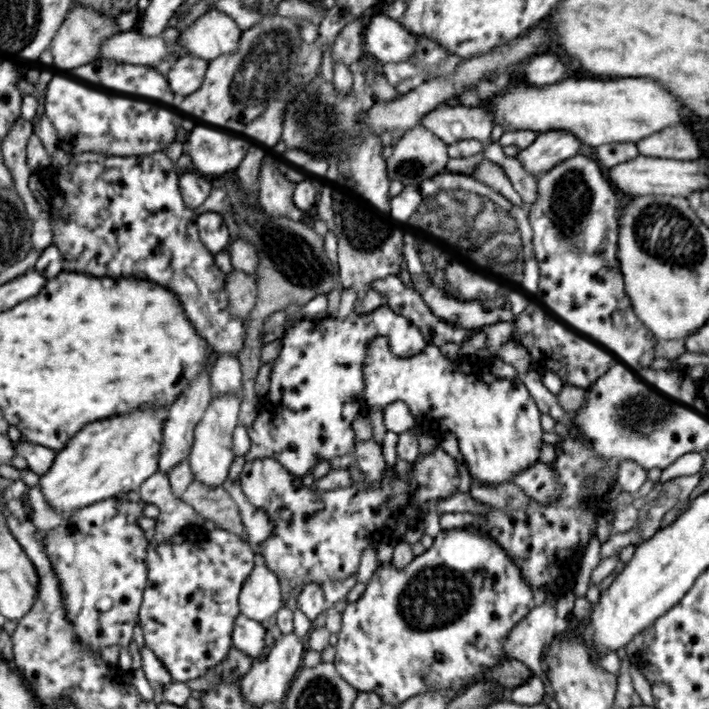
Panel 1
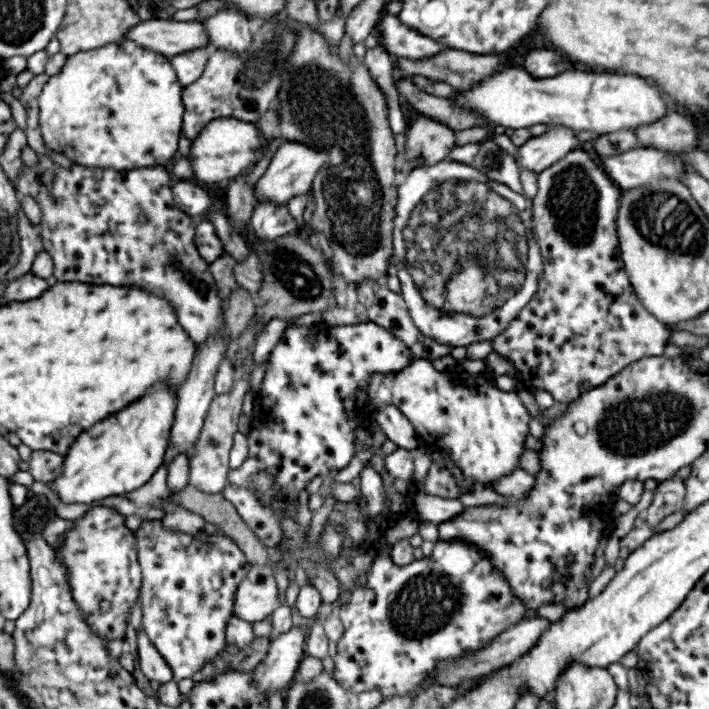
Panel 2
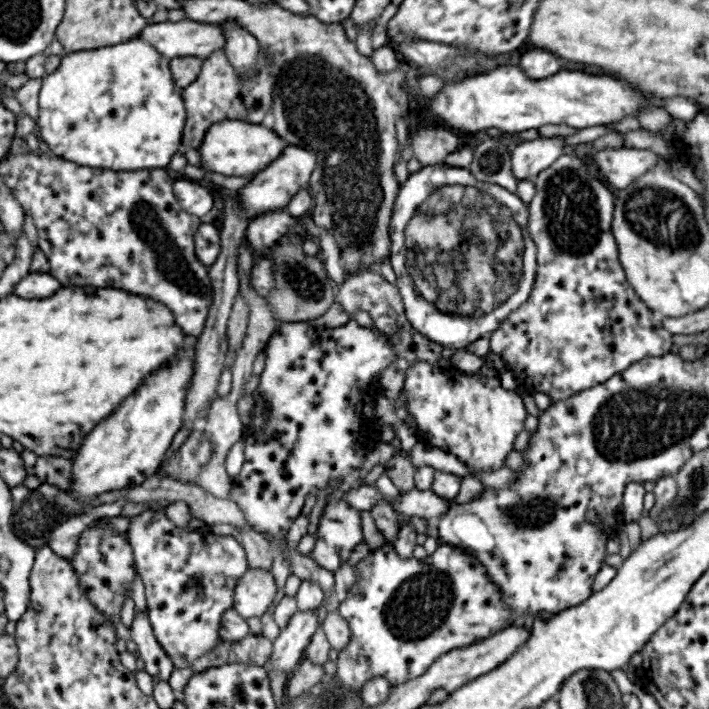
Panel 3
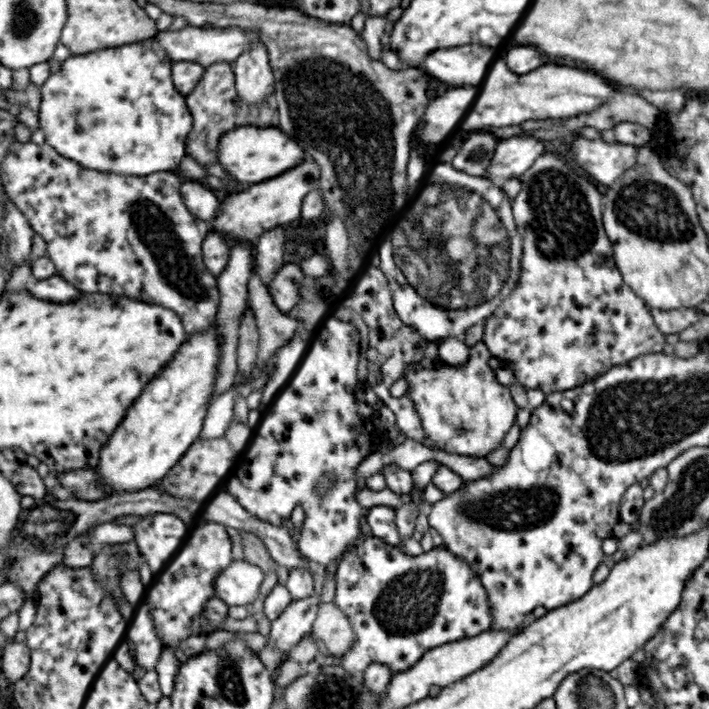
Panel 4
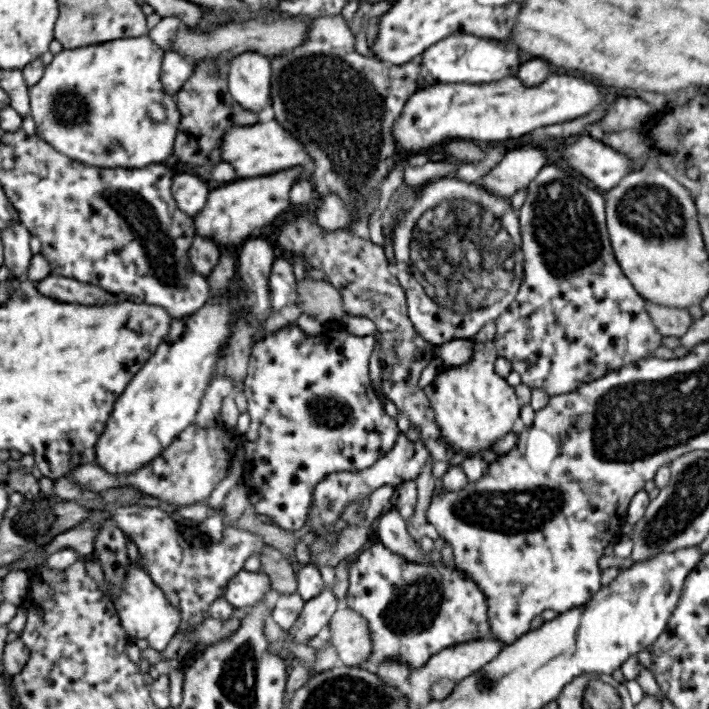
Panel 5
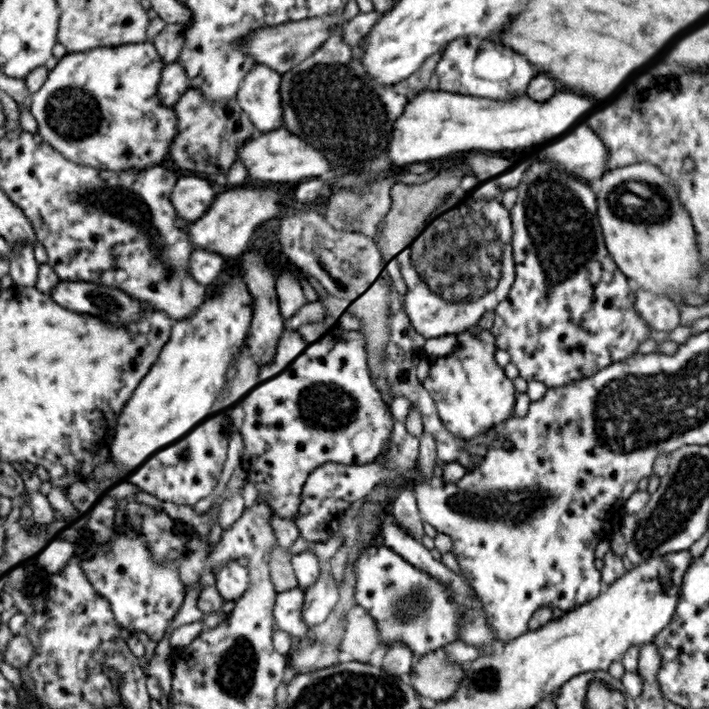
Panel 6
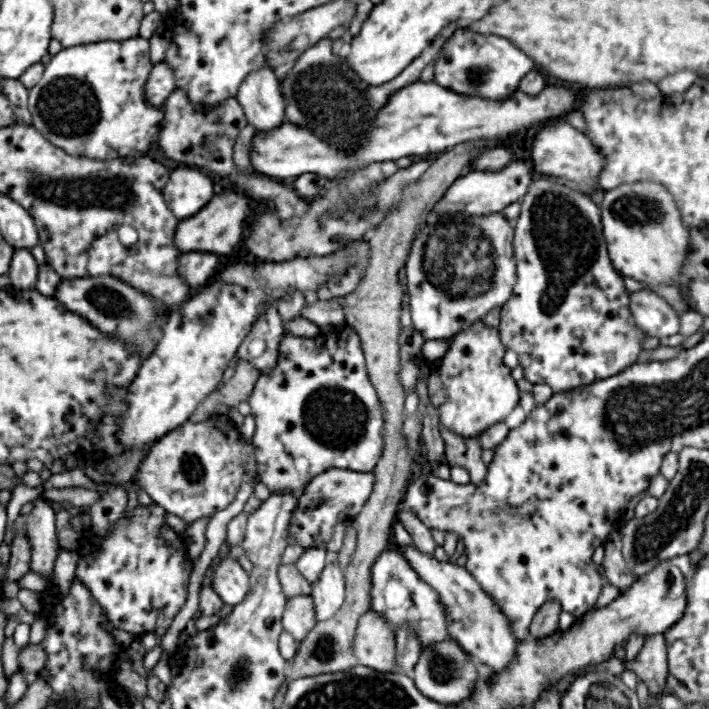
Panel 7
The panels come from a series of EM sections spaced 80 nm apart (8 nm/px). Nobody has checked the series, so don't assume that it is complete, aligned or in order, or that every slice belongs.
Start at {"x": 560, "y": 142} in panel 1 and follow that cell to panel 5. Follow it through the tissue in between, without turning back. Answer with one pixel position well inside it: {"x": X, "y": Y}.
{"x": 519, "y": 167}

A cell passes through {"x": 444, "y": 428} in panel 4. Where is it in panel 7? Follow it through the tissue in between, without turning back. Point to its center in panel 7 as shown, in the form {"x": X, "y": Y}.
{"x": 471, "y": 389}

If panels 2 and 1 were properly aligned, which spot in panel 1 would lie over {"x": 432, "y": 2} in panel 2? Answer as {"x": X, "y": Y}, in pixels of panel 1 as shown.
{"x": 428, "y": 10}

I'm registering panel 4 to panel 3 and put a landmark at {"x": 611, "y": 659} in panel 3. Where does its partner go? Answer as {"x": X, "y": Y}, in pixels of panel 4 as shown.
{"x": 608, "y": 657}

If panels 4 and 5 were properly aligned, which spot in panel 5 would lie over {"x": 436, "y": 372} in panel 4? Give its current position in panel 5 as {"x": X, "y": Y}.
{"x": 444, "y": 377}

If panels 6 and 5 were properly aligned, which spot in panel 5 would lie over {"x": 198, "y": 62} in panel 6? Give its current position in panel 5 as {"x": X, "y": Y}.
{"x": 193, "y": 55}

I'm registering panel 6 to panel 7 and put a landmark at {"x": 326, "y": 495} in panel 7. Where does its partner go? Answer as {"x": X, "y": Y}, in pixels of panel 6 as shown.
{"x": 321, "y": 488}

